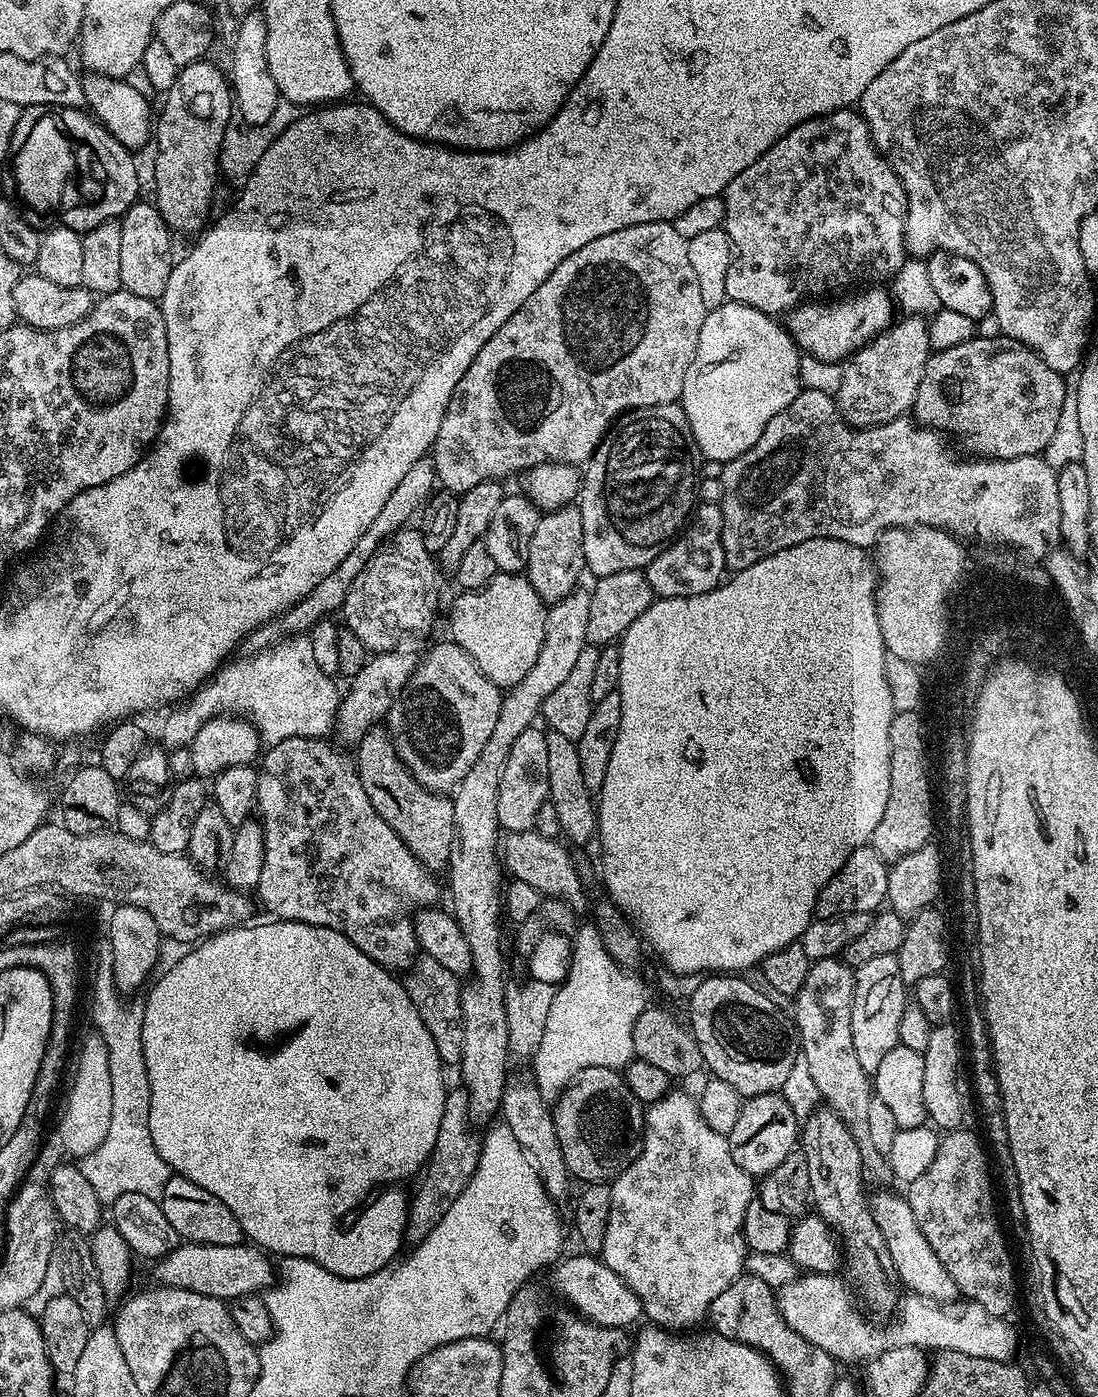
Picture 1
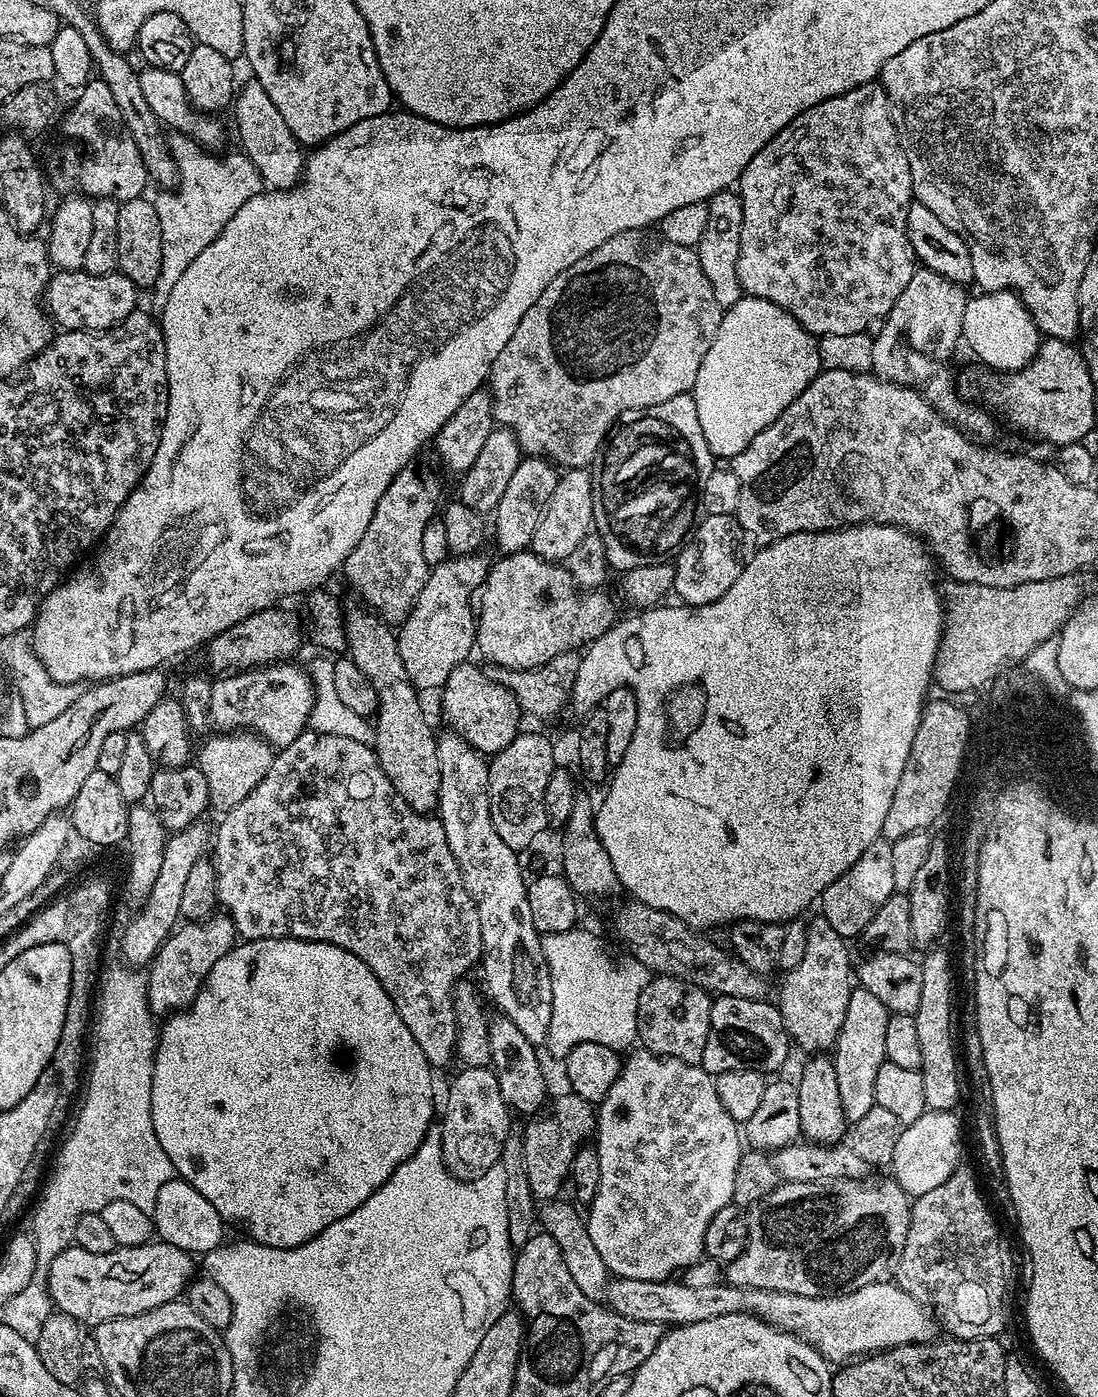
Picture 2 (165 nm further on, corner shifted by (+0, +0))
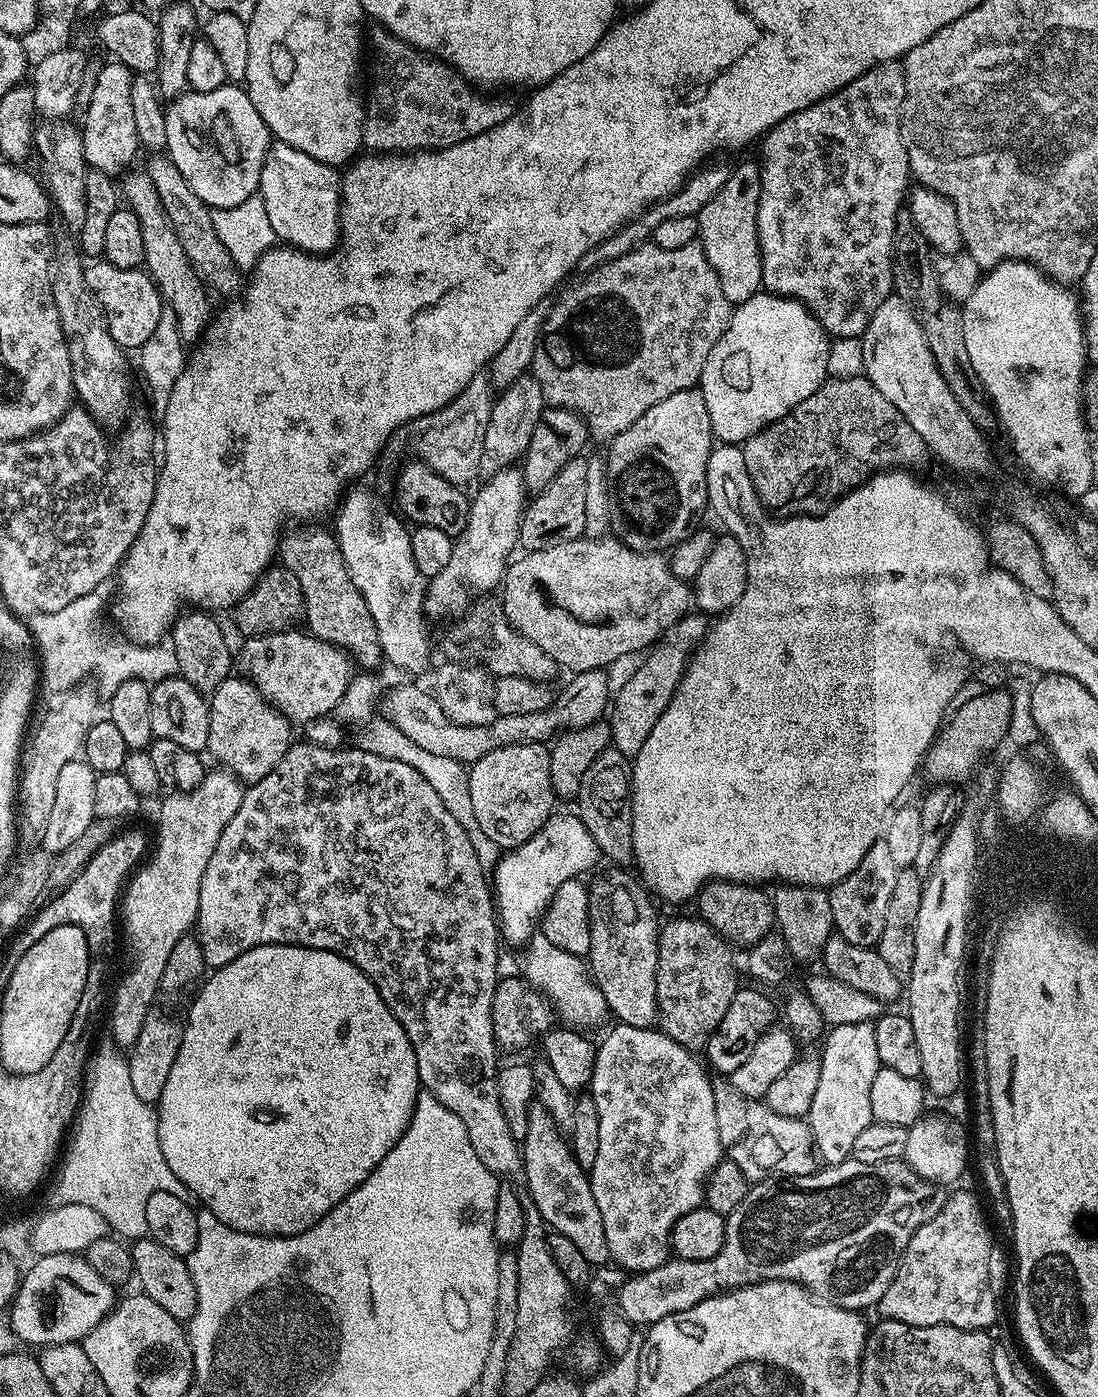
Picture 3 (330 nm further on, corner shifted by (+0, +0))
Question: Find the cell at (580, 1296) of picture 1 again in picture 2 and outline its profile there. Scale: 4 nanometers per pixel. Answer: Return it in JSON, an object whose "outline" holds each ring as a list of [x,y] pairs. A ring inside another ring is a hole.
{"outline":[[[615,1277],[607,1286],[606,1300],[612,1311],[638,1322],[658,1322],[665,1326],[679,1326],[706,1322],[710,1318],[722,1318],[722,1314],[745,1312],[765,1320],[784,1332],[800,1336],[808,1344],[816,1347],[829,1362],[851,1362],[862,1356],[871,1356],[874,1352],[885,1352],[888,1348],[897,1348],[903,1344],[926,1344],[937,1339],[938,1324],[933,1313],[919,1300],[903,1292],[899,1284],[871,1284],[862,1286],[862,1290],[844,1292],[841,1296],[807,1296],[806,1294],[786,1294],[778,1290],[758,1290],[743,1288],[727,1282],[703,1282],[704,1284],[683,1284],[680,1278],[667,1280],[639,1280],[638,1278]]]}

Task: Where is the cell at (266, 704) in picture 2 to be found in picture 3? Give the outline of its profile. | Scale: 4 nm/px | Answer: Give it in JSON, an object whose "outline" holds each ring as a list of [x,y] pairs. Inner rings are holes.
{"outline":[[[307,630],[249,636],[243,642],[245,644],[241,646],[240,653],[237,651],[234,656],[239,675],[249,680],[268,699],[269,704],[291,720],[293,725],[307,726],[314,720],[335,713],[338,702],[342,702],[353,682],[352,657]]]}

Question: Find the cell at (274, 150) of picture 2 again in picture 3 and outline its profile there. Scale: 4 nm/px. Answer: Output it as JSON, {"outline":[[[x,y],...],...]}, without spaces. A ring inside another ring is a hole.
{"outline":[[[279,143],[269,149],[259,179],[258,195],[264,202],[270,226],[279,241],[293,249],[328,254],[340,240],[341,173],[310,154]]]}

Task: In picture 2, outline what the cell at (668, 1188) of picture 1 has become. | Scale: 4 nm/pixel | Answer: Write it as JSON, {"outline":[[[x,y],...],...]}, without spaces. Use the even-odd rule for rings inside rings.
{"outline":[[[639,1050],[632,1057],[623,1061],[620,1074],[614,1086],[605,1094],[598,1104],[598,1139],[594,1147],[598,1154],[598,1166],[602,1169],[602,1178],[598,1178],[596,1193],[586,1212],[586,1221],[591,1241],[602,1254],[602,1261],[613,1277],[638,1278],[639,1280],[667,1280],[680,1274],[683,1268],[691,1264],[699,1265],[705,1255],[704,1239],[710,1220],[718,1210],[733,1203],[734,1174],[738,1170],[738,1162],[742,1155],[742,1132],[734,1118],[722,1106],[722,1098],[718,1098],[718,1090],[713,1073],[707,1072],[700,1064],[687,1064],[678,1058],[656,1056],[647,1050]]]}

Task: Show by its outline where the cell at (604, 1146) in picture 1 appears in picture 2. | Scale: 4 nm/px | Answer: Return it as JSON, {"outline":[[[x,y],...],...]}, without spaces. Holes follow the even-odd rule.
{"outline":[[[567,1095],[558,1097],[553,1104],[551,1101],[546,1110],[533,1115],[529,1119],[532,1121],[522,1128],[526,1177],[532,1195],[540,1202],[561,1195],[559,1184],[569,1179],[577,1150],[593,1139],[598,1128],[598,1116],[593,1105],[578,1095]]]}

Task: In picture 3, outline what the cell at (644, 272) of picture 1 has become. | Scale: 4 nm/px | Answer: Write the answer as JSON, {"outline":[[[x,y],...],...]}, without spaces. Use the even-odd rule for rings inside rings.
{"outline":[[[698,242],[678,246],[678,250],[662,250],[657,244],[643,243],[628,253],[622,254],[621,257],[616,257],[594,268],[584,278],[581,284],[576,284],[569,292],[562,293],[560,301],[557,299],[553,303],[549,316],[544,322],[544,329],[540,334],[540,342],[533,356],[530,372],[542,386],[542,394],[551,407],[571,408],[587,420],[588,431],[593,441],[610,442],[615,436],[622,434],[622,430],[634,426],[634,422],[638,422],[638,418],[642,418],[642,414],[646,414],[650,406],[658,406],[662,398],[670,398],[670,394],[678,394],[678,390],[695,388],[699,385],[702,366],[706,366],[706,358],[710,358],[710,350],[714,350],[714,342],[722,338],[732,317],[733,305],[726,302],[726,294],[722,294],[718,274],[714,274],[714,266],[710,266]]]}

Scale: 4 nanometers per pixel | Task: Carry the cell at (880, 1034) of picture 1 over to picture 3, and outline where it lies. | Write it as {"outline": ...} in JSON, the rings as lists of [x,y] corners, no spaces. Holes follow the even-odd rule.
{"outline":[[[871,1020],[866,1022],[846,1022],[845,1024],[833,1024],[827,1029],[826,1035],[823,1037],[822,1045],[824,1049],[819,1049],[820,1073],[818,1074],[818,1091],[814,1093],[814,1102],[810,1102],[810,1110],[806,1117],[809,1130],[812,1131],[812,1138],[815,1144],[815,1154],[825,1165],[840,1164],[843,1160],[851,1157],[854,1150],[854,1142],[858,1139],[858,1134],[862,1134],[862,1130],[866,1130],[866,1126],[870,1126],[874,1121],[872,1119],[872,1111],[870,1110],[870,1086],[874,1086],[874,1074],[878,1074],[880,1067],[880,1059],[878,1058],[878,1049],[874,1043],[874,1023]]]}

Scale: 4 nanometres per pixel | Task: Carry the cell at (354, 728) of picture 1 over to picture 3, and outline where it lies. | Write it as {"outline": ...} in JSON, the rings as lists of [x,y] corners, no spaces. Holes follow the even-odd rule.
{"outline":[[[513,466],[487,477],[483,483],[476,496],[474,492],[471,497],[470,518],[466,518],[466,530],[462,530],[462,534],[455,537],[456,545],[450,563],[437,576],[427,581],[424,610],[433,621],[455,621],[472,607],[481,594],[492,594],[495,588],[497,591],[513,559],[512,551],[517,551],[520,523],[526,507],[523,471]]]}

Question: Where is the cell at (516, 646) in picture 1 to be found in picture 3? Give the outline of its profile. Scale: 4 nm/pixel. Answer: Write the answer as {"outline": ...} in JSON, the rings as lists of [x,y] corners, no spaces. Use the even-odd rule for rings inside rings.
{"outline":[[[612,534],[562,542],[558,546],[550,546],[546,550],[524,552],[521,557],[521,560],[519,558],[513,559],[509,563],[507,572],[504,573],[502,607],[508,619],[512,621],[512,627],[517,632],[520,632],[526,638],[530,638],[530,642],[534,642],[534,646],[542,646],[542,650],[546,650],[546,654],[553,656],[563,667],[565,664],[566,667],[572,668],[573,673],[589,672],[595,668],[604,670],[607,669],[607,664],[612,664],[615,660],[630,655],[631,652],[641,651],[640,653],[643,653],[645,650],[651,649],[666,629],[674,626],[674,622],[678,622],[683,616],[688,615],[694,604],[694,592],[689,581],[680,580],[673,574],[672,565],[667,555],[658,552],[639,552],[630,546],[626,546]]]}

